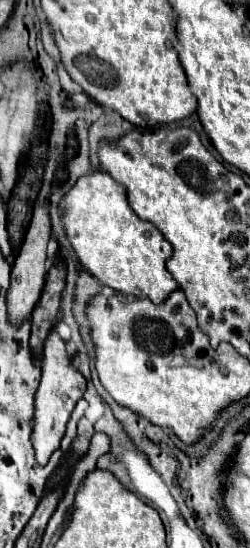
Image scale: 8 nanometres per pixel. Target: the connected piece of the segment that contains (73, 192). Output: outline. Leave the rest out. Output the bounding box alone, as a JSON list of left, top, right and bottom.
[59,170,177,304]

